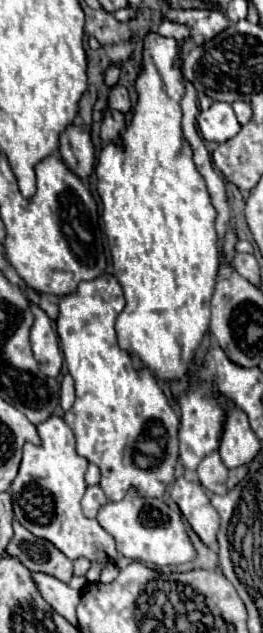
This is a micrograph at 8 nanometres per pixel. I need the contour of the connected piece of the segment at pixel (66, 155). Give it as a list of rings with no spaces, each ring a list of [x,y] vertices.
[[[68,126],[60,136],[60,156],[70,172],[78,178],[88,178],[94,170],[94,148],[90,134],[76,126]]]

